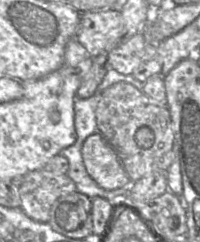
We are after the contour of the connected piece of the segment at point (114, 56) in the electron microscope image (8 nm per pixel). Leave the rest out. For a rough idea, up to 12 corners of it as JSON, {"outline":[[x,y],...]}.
{"outline":[[142,32],[108,52],[108,65],[132,74],[144,54]]}

